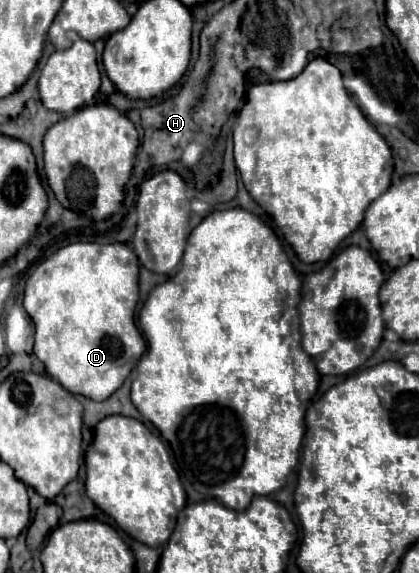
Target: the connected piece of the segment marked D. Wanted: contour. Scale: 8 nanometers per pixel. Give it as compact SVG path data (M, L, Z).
M75 242L59 248L43 260L25 282L23 308L35 324L35 356L45 364L47 374L67 392L91 400L107 400L131 374L145 352L145 340L135 326L135 308L139 302L139 262L137 254L121 242L95 244Z

